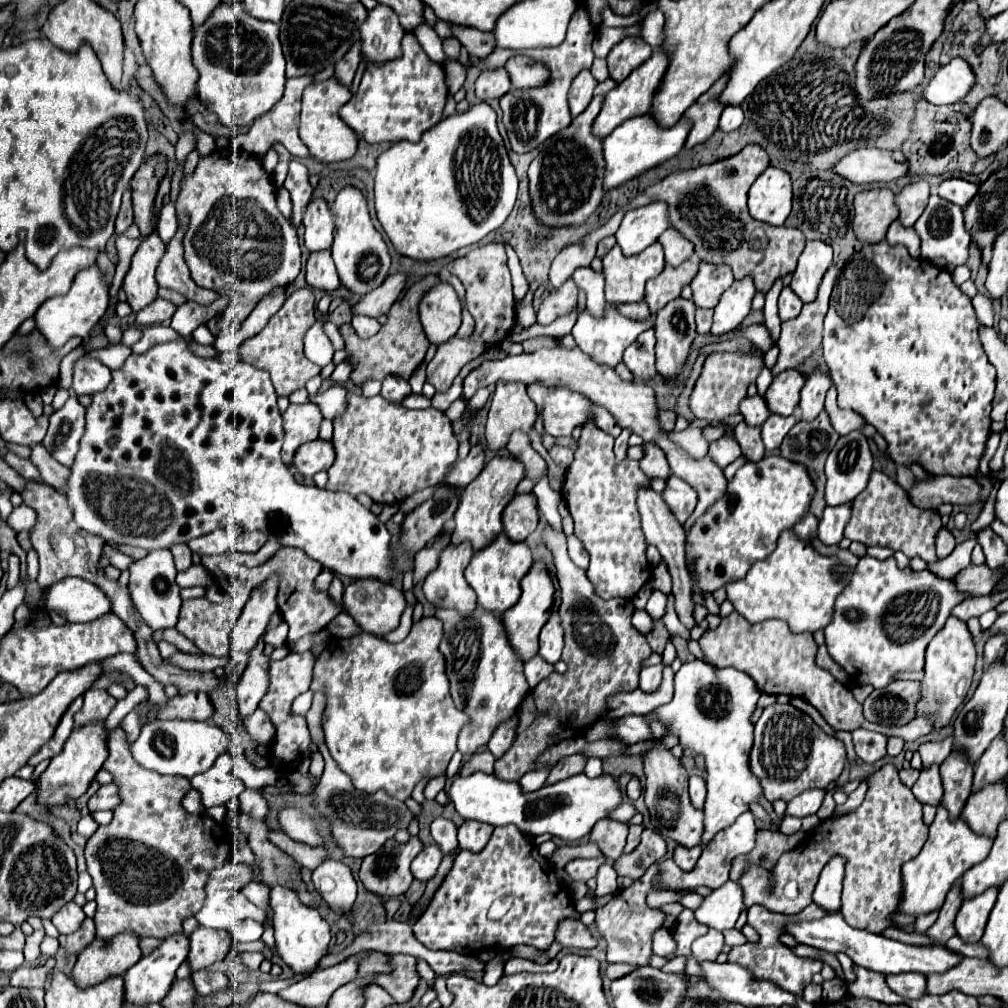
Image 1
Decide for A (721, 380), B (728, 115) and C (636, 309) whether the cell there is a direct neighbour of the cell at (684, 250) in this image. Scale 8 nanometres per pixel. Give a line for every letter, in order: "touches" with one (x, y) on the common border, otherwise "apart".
A: apart
B: apart
C: apart

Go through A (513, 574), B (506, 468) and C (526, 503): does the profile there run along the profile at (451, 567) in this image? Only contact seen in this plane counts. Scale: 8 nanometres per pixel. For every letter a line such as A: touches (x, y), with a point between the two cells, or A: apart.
A: touches (467, 581)
B: touches (464, 542)
C: apart

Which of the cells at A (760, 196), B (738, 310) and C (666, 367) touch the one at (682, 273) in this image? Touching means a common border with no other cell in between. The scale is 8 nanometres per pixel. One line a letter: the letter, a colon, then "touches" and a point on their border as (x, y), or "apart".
A: apart
B: apart
C: touches (666, 304)

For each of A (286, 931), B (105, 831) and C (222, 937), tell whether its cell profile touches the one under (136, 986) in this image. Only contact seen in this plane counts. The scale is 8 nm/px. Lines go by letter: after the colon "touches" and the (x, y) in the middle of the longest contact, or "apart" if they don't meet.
A: apart
B: touches (172, 934)
C: touches (188, 947)

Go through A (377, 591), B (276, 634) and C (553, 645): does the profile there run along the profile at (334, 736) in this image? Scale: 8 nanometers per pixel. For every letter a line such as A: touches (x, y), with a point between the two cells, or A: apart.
A: touches (371, 633)
B: apart
C: apart

